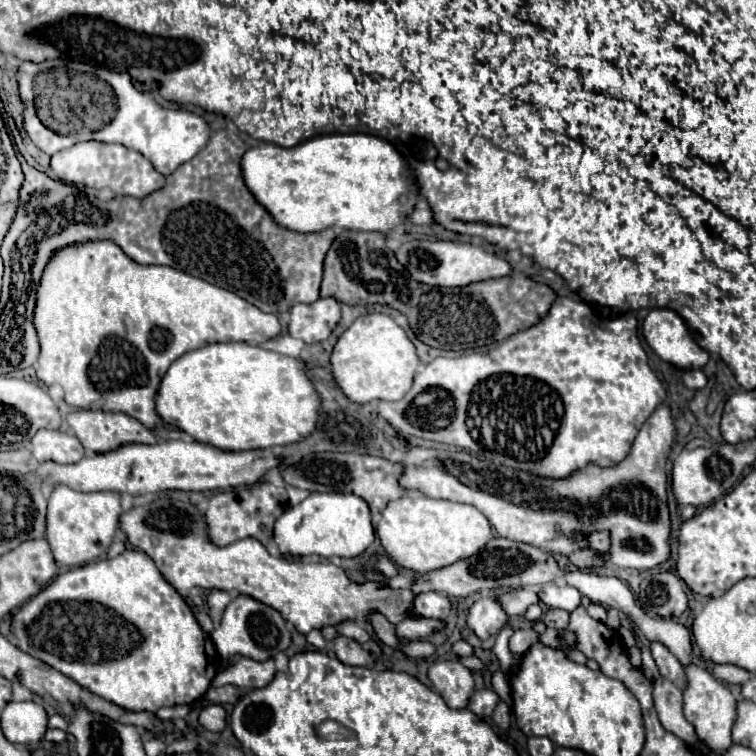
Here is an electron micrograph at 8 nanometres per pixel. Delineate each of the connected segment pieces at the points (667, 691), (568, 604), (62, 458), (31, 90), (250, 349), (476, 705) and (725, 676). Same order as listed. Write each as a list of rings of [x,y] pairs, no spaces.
[[[658,678],[654,682],[654,708],[658,712],[662,726],[668,732],[686,740],[686,744],[690,746],[698,742],[694,726],[688,724],[682,712],[682,692],[666,678]]]
[[[550,582],[550,584],[544,584],[540,590],[538,590],[538,598],[540,602],[544,602],[548,608],[560,608],[560,610],[566,610],[566,612],[572,612],[580,606],[580,592],[574,588],[574,586],[568,586],[568,584],[556,584],[556,582]]]
[[[38,430],[32,438],[32,454],[38,462],[52,460],[58,464],[72,464],[82,460],[84,448],[80,440],[64,430]]]
[[[24,60],[20,64],[20,72],[18,72],[18,82],[20,82],[20,94],[22,94],[22,102],[26,106],[24,110],[24,124],[26,124],[26,132],[32,138],[32,142],[46,154],[54,154],[58,150],[70,148],[72,144],[80,142],[80,140],[100,140],[100,142],[116,142],[116,144],[124,144],[126,148],[134,148],[138,152],[142,152],[142,156],[146,156],[152,166],[168,176],[170,172],[174,172],[174,168],[178,168],[180,164],[184,164],[186,160],[194,158],[204,146],[206,140],[210,136],[210,126],[208,122],[186,110],[186,108],[164,108],[158,102],[158,94],[156,92],[142,92],[134,86],[130,74],[116,74],[108,68],[100,68],[100,66],[90,66],[90,64],[82,64],[82,62],[72,62],[72,60],[48,60],[42,64]]]
[[[220,342],[186,352],[168,368],[156,394],[156,414],[162,422],[184,430],[198,442],[226,452],[244,452],[306,438],[318,418],[318,394],[306,378],[306,368],[300,360],[246,342]]]
[[[488,688],[476,690],[472,700],[470,700],[470,710],[480,718],[488,718],[488,716],[492,716],[498,702],[500,702],[500,698],[494,690],[488,690]]]
[[[722,664],[714,666],[714,676],[726,684],[744,684],[750,678],[750,672],[734,664]]]

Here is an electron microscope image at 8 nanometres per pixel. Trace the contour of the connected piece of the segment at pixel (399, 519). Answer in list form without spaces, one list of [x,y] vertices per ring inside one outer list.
[[[402,496],[392,500],[382,512],[376,534],[394,564],[418,574],[426,574],[470,558],[492,538],[486,516],[474,506],[428,496]]]

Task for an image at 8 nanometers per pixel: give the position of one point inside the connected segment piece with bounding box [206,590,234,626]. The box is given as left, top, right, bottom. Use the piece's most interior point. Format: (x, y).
(217, 600)

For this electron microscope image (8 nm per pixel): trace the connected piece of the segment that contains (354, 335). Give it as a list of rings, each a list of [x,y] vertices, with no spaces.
[[[366,314],[360,316],[336,342],[332,356],[330,356],[330,366],[332,366],[332,376],[336,384],[342,388],[342,392],[348,396],[348,400],[366,404],[370,400],[400,400],[412,386],[412,378],[416,372],[416,366],[420,364],[416,356],[414,344],[406,338],[404,330],[386,314]]]

